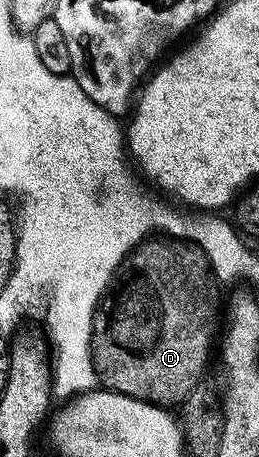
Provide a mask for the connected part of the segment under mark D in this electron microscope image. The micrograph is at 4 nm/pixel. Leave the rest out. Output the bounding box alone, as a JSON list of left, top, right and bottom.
[93,238,221,409]

